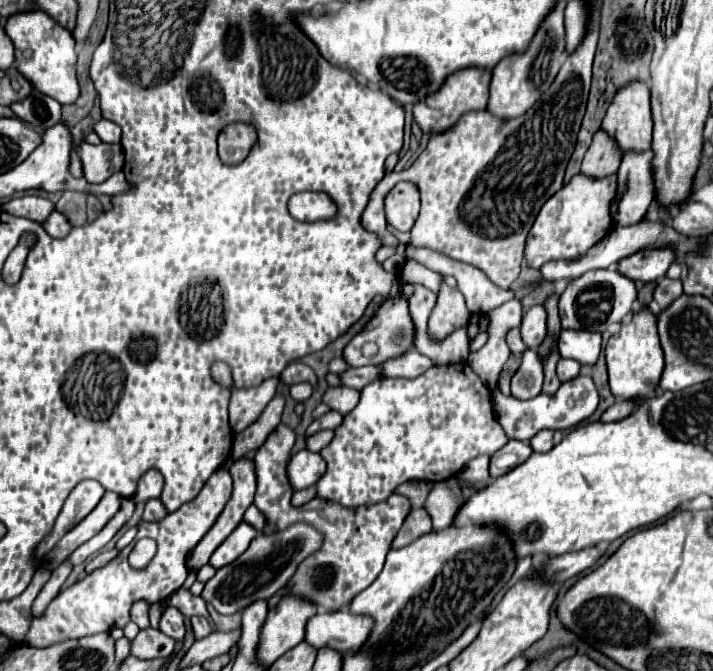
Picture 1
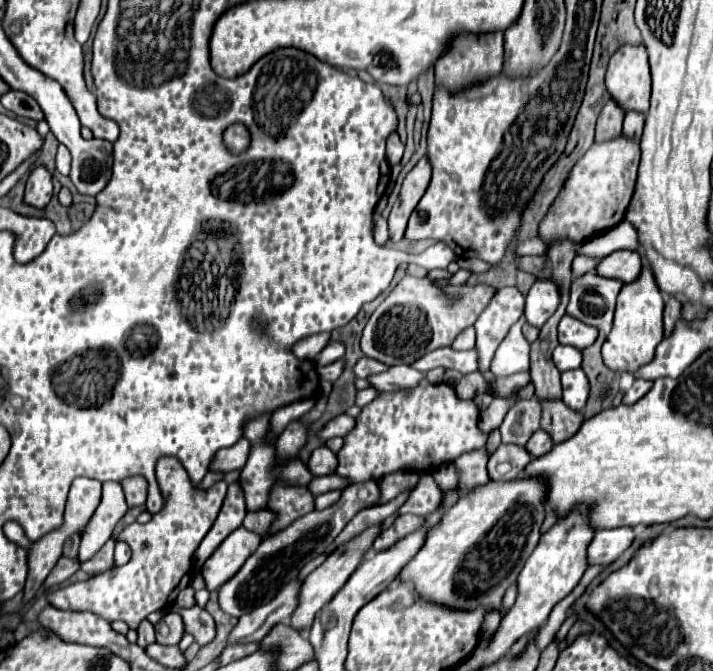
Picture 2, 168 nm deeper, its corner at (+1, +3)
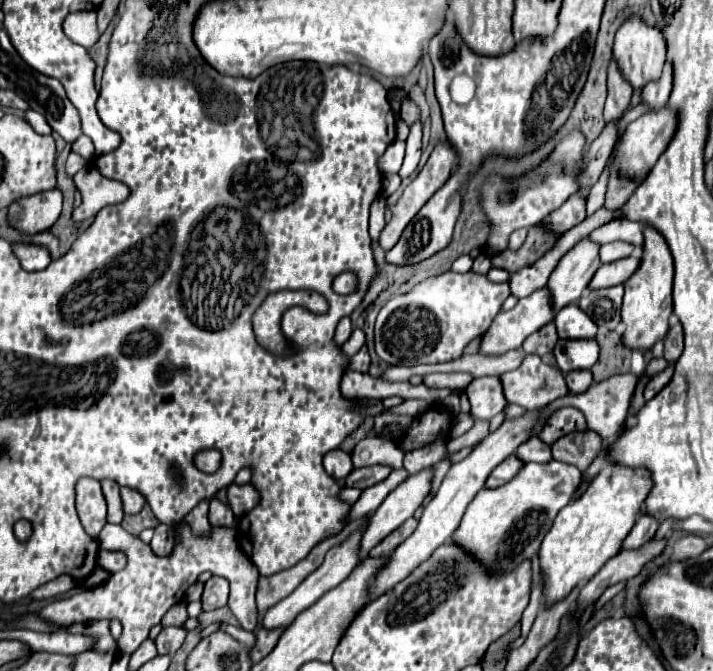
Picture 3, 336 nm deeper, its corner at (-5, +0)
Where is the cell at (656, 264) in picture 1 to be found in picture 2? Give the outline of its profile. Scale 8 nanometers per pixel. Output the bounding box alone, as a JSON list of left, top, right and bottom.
[597,250,643,282]

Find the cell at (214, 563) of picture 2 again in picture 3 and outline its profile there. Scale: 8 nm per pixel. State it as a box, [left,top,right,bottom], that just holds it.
[201,577,229,611]

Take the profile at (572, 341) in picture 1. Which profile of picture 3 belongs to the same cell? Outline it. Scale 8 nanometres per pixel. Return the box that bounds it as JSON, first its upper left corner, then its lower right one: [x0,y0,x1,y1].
[555,303,597,339]

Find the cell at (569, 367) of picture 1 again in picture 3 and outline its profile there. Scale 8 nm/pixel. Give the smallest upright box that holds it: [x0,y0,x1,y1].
[553,339,599,373]

